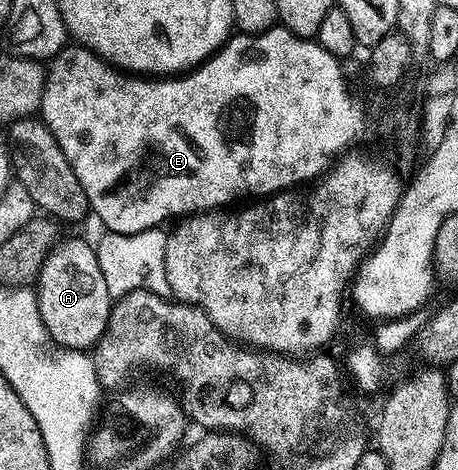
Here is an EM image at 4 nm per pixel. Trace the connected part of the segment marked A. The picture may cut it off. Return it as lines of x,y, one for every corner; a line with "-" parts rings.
70,241
55,248
46,258
34,288
42,323
55,344
64,349
88,351
100,342
112,314
114,299
91,244

